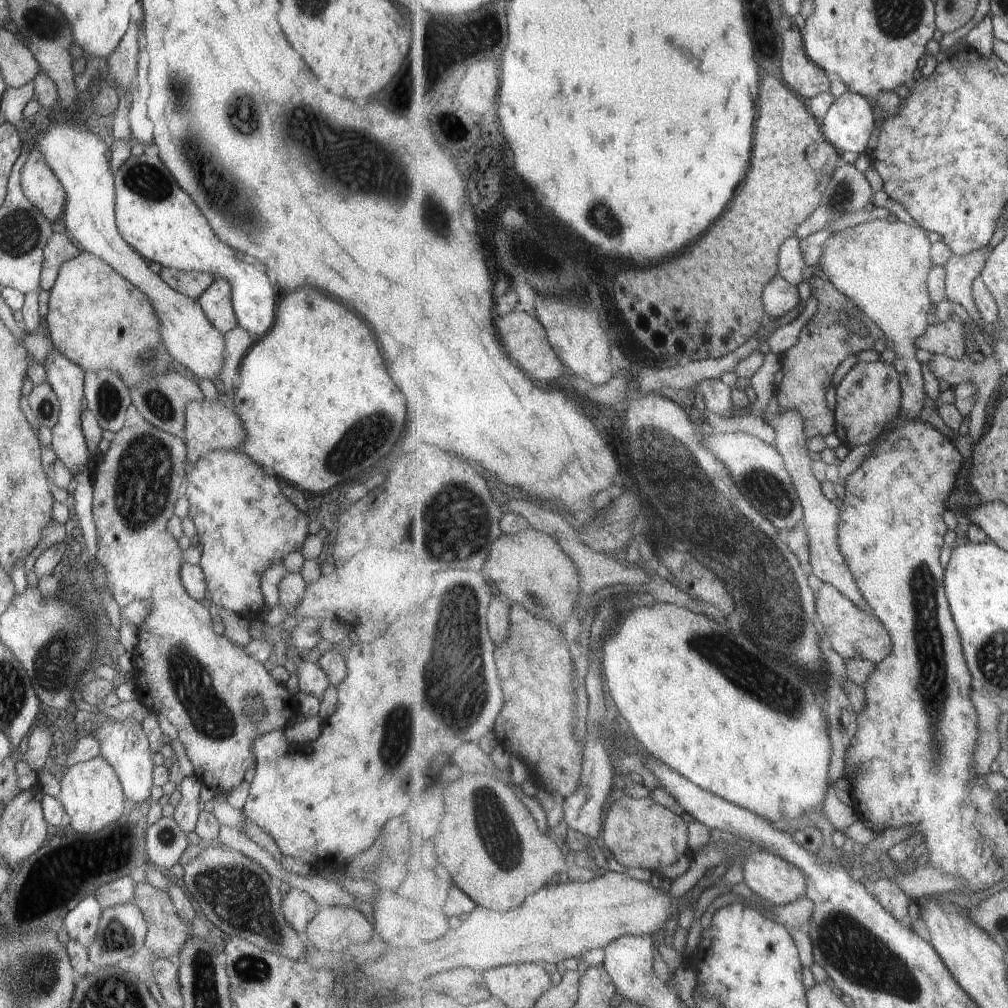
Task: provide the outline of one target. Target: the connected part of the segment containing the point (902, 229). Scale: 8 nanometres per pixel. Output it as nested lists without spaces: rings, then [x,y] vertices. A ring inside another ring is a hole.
[[[870,219],[847,227],[826,242],[820,260],[821,270],[836,290],[848,297],[886,334],[895,352],[893,365],[900,374],[902,412],[905,417],[919,417],[926,394],[923,388],[921,362],[915,358],[916,341],[927,332],[927,314],[934,310],[928,290],[928,274],[934,267],[932,243],[924,228],[913,228],[903,222]]]

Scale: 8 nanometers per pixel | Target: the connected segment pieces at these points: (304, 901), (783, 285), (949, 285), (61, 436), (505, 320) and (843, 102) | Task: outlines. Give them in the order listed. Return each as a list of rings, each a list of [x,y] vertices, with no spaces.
[[[290,887],[284,895],[281,895],[279,906],[283,920],[297,933],[305,931],[307,922],[313,918],[315,910],[320,908],[309,898],[309,894]]]
[[[778,275],[766,286],[763,293],[764,305],[768,318],[781,318],[789,314],[793,308],[799,308],[799,289],[797,286],[787,282],[781,275]]]
[[[986,250],[973,253],[968,257],[953,256],[951,260],[946,264],[946,291],[948,299],[953,302],[959,303],[963,309],[966,310],[968,316],[976,321],[979,319],[979,311],[975,306],[975,300],[973,300],[973,282],[979,278],[982,274],[985,266],[987,257],[983,256]]]
[[[53,348],[46,354],[44,364],[45,380],[50,384],[53,392],[58,398],[60,411],[57,422],[50,428],[52,439],[49,448],[69,470],[75,471],[85,467],[90,458],[90,452],[86,447],[84,436],[80,425],[80,412],[83,409],[84,394],[82,391],[84,383],[84,370],[74,362],[67,360],[57,349]]]
[[[515,311],[511,316],[497,318],[495,324],[499,326],[499,334],[503,338],[504,345],[507,346],[511,358],[515,358],[515,362],[519,363],[524,371],[536,381],[549,382],[549,380],[557,380],[566,364],[563,359],[555,352],[546,331],[546,327],[537,316],[530,316],[525,311]]]
[[[846,91],[826,112],[823,134],[842,152],[865,152],[875,128],[873,103],[869,98]]]

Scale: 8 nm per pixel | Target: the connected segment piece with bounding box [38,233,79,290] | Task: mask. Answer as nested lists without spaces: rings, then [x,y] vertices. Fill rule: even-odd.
[[[52,233],[42,250],[39,288],[49,290],[59,267],[76,254],[79,254],[79,250],[73,246],[66,233]]]

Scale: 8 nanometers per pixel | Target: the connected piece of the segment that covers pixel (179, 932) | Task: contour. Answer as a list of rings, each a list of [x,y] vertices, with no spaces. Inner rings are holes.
[[[137,882],[133,886],[132,902],[141,912],[143,921],[146,924],[146,934],[144,936],[145,948],[148,948],[157,957],[175,959],[177,950],[187,940],[187,935],[191,934],[191,927],[190,924],[180,921],[168,894],[153,888],[153,886],[147,883]]]

